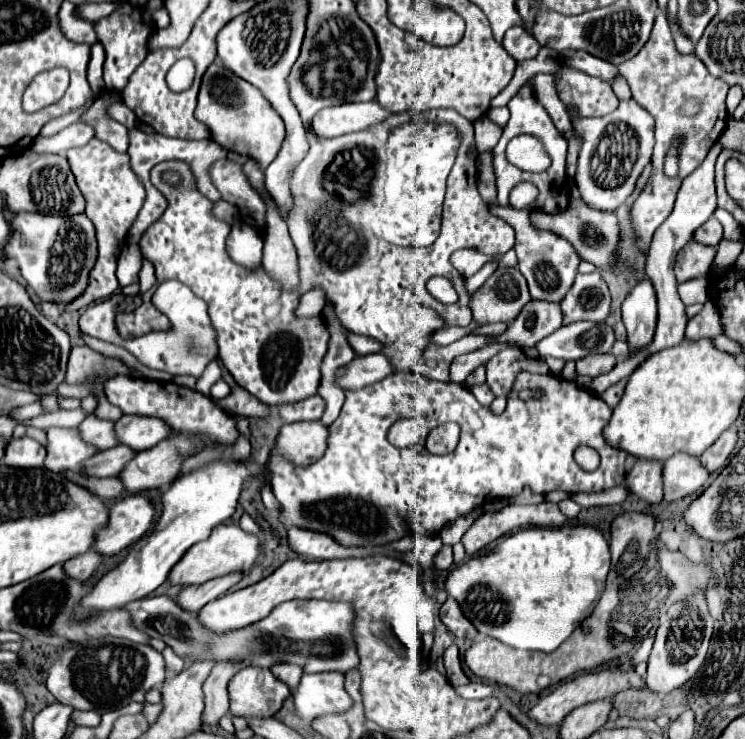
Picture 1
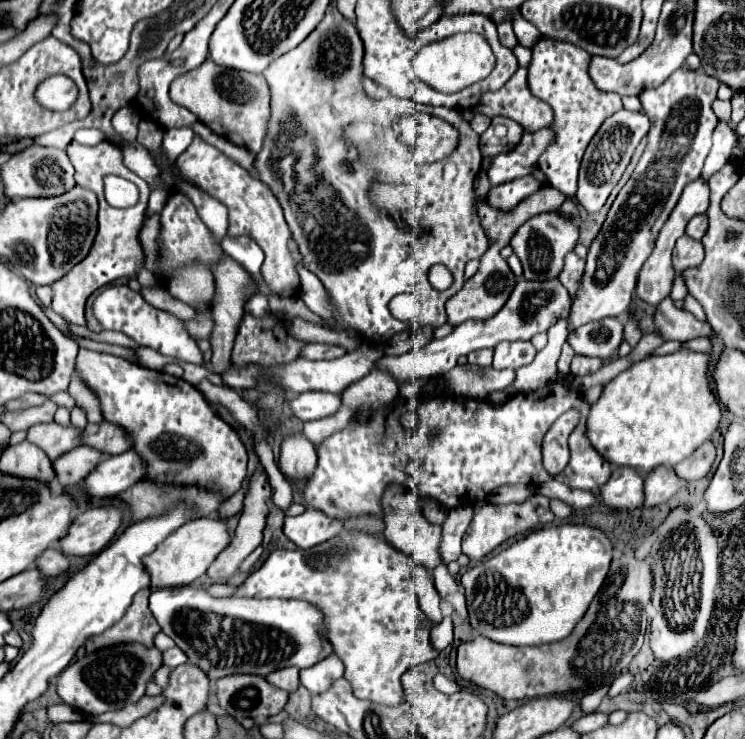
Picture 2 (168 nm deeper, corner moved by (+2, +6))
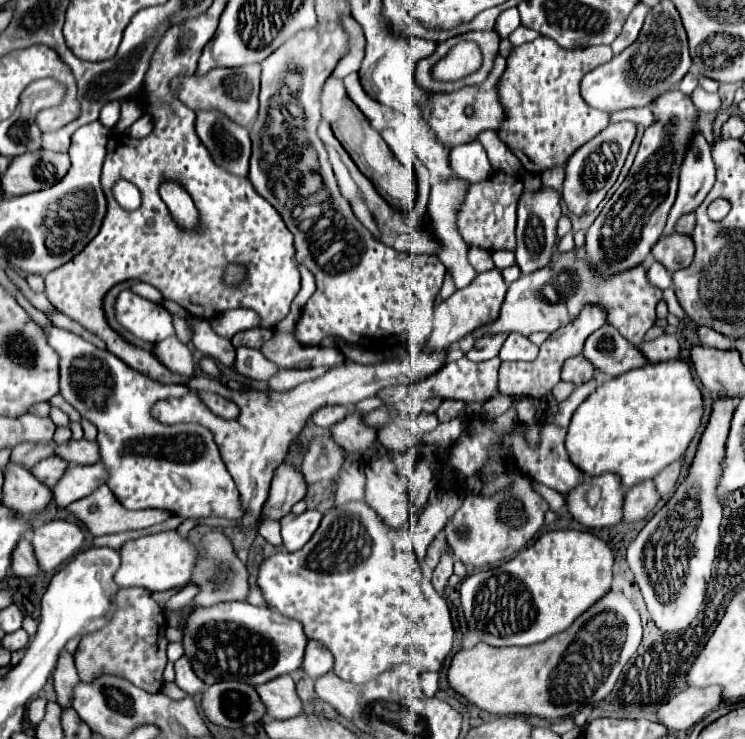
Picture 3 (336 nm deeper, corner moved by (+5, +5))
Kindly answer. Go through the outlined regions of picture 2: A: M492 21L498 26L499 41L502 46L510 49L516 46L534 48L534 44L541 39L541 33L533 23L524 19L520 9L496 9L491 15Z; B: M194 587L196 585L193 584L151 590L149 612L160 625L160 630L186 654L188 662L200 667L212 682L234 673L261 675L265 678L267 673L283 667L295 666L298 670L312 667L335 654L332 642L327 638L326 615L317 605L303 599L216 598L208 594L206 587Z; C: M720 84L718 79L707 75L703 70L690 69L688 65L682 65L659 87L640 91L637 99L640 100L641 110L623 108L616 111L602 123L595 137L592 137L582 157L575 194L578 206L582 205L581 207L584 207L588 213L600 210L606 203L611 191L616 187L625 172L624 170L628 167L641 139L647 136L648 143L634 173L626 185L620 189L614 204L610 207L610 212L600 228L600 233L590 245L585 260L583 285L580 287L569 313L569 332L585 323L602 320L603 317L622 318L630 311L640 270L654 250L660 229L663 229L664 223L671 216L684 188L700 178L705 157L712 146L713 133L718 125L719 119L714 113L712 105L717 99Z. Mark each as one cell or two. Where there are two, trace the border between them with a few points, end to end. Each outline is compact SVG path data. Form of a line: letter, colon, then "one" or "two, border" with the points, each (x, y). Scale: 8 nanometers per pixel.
A: two, border (498, 26), (506, 21), (511, 26), (519, 43)
B: one
C: two, border (642, 109), (650, 123), (647, 135)

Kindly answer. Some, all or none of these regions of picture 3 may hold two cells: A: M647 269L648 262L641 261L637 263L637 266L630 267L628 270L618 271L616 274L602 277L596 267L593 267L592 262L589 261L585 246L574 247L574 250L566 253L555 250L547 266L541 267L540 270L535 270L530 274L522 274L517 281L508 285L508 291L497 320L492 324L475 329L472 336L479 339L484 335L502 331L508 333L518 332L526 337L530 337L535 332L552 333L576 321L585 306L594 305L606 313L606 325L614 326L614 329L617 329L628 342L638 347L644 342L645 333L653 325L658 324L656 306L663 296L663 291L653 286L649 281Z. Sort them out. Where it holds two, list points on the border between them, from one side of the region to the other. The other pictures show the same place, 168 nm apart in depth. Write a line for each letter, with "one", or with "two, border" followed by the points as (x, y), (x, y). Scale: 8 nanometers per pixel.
A: one

